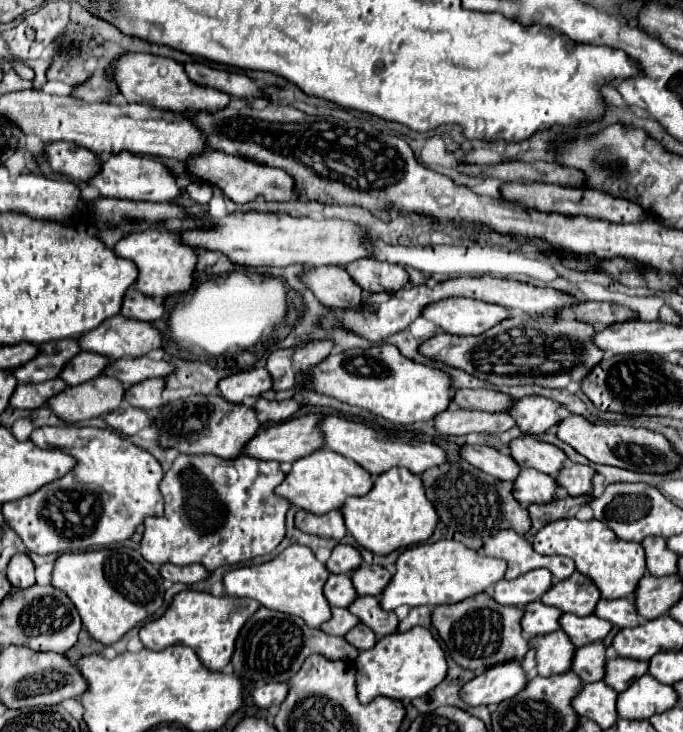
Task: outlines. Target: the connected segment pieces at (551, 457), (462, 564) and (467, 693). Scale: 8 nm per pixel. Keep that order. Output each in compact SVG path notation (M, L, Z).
M520 436L508 444L510 456L516 458L520 468L534 468L538 472L556 476L562 464L566 462L566 456L560 448L554 444L542 442L534 436Z
M438 540L434 544L416 544L404 550L396 560L396 574L388 582L388 588L380 594L380 606L384 610L394 610L402 604L414 606L440 606L454 604L484 592L492 584L504 578L506 562L498 558L484 556L476 550L466 548L454 540Z
M504 662L484 670L460 688L460 698L470 706L492 706L512 698L526 686L520 662Z

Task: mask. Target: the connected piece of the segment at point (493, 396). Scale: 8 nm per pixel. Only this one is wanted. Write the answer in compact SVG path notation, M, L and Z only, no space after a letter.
M456 390L452 404L466 410L504 412L510 406L510 398L498 390Z

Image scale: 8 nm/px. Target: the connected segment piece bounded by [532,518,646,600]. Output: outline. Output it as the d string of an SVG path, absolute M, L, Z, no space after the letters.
M564 518L546 524L534 536L534 550L540 554L562 554L574 560L576 570L588 576L600 590L602 598L624 598L630 596L638 584L638 580L646 572L644 550L638 542L624 542L620 540L606 524L600 520L578 520L578 518Z

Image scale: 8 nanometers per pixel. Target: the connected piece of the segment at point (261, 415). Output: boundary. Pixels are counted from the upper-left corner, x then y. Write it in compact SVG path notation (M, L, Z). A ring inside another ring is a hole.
M258 398L256 404L254 404L254 410L256 410L256 416L258 414L258 420L261 424L267 422L272 423L282 422L282 420L288 420L294 416L294 412L298 410L298 402L296 400L282 400L282 402L274 402L274 400L264 400L264 398Z

